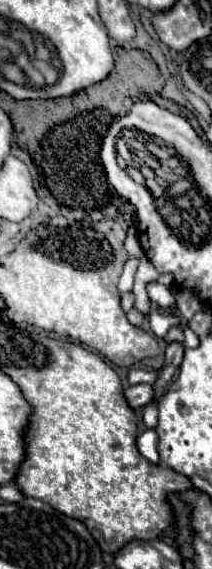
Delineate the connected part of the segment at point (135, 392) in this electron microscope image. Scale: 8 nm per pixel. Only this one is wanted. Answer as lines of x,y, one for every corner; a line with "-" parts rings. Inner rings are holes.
134,385
126,389
126,399
130,403
130,407
138,409
144,407
146,403
150,403
154,399
154,387
150,385

